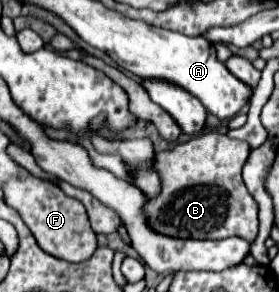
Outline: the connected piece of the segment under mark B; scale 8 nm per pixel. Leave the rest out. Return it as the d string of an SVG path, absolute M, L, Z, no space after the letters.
M202 131L172 149L158 151L154 155L154 167L160 175L162 189L156 197L148 197L142 207L146 223L152 227L152 231L176 239L226 239L236 235L252 243L258 235L258 203L250 195L242 179L242 167L248 161L248 155L248 143L230 139L228 135L218 131Z

